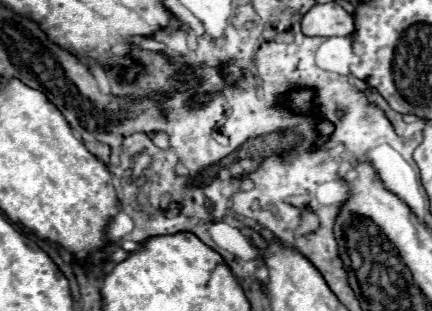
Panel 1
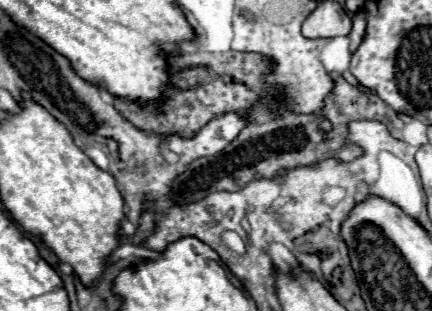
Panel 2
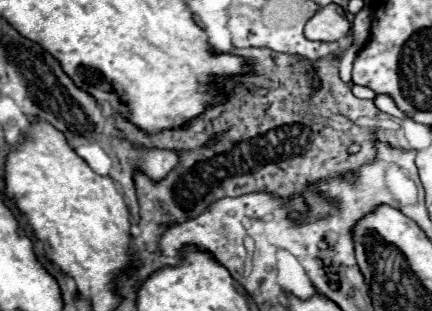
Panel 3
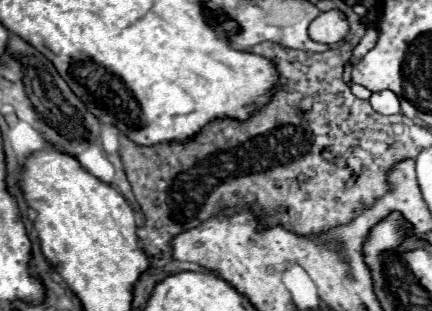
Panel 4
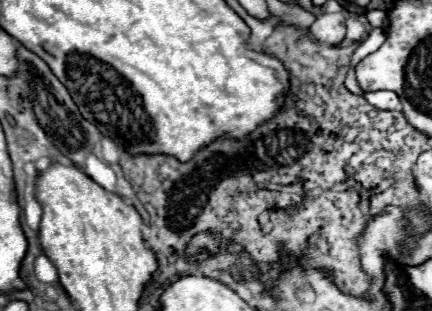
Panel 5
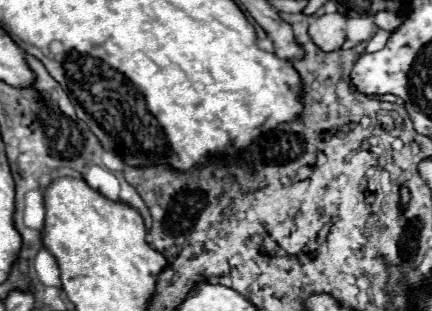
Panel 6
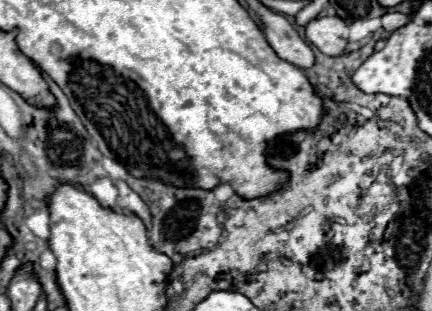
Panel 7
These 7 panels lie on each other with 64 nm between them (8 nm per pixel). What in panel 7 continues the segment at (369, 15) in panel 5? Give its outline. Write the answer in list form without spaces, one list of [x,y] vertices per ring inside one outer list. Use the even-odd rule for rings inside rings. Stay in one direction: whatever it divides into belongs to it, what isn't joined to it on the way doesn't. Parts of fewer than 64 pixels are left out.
[[[398,12],[386,13],[380,18],[382,26],[385,30],[393,32],[406,25],[412,20],[411,15],[406,15]]]

